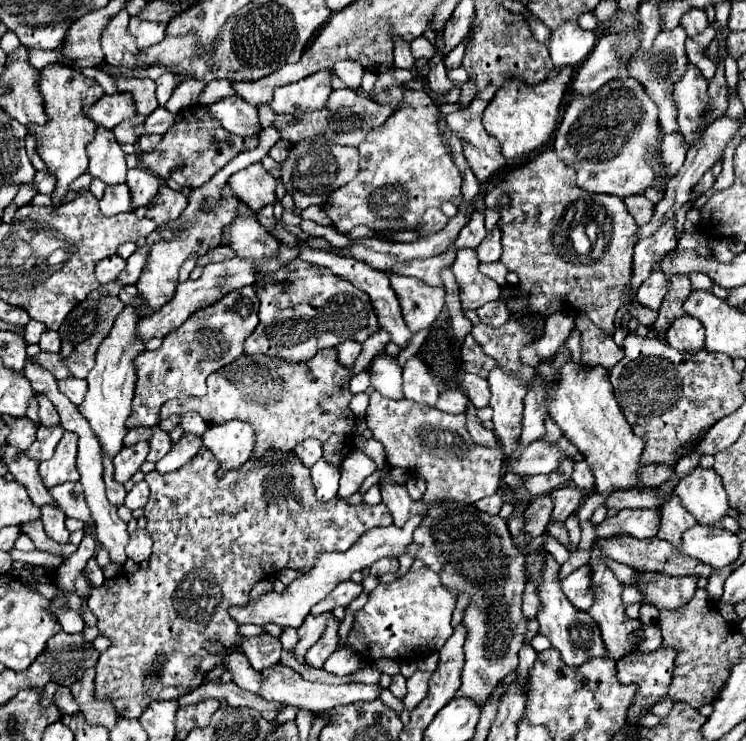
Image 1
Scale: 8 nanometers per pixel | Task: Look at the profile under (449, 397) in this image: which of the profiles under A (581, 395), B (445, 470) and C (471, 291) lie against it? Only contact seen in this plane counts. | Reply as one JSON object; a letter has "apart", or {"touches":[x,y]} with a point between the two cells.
{"A":"apart","B":{"touches":[447,412]},"C":"apart"}

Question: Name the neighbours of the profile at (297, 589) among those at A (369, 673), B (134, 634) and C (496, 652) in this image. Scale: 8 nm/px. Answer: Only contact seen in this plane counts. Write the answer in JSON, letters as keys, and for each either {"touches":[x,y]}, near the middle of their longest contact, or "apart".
{"A":"apart","B":{"touches":[349,546]},"C":{"touches":[415,528]}}

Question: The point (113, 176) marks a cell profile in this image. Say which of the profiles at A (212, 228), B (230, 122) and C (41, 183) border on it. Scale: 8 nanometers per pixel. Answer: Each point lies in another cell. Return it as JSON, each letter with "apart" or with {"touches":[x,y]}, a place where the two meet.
{"A":"apart","B":"apart","C":"apart"}

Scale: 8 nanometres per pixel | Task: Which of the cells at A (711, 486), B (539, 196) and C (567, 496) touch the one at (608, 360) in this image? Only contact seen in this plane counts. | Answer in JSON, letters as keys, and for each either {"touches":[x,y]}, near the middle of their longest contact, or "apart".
{"A":"apart","B":{"touches":[591,321]},"C":"apart"}

